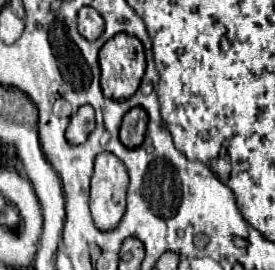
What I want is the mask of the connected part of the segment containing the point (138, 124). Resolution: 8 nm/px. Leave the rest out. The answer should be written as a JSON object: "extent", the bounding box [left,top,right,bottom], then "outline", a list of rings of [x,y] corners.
{"extent":[120,108,148,148],"outline":[[[132,108],[120,126],[120,142],[126,148],[138,148],[144,142],[146,136],[146,124],[148,124],[148,114],[142,108]]]}

